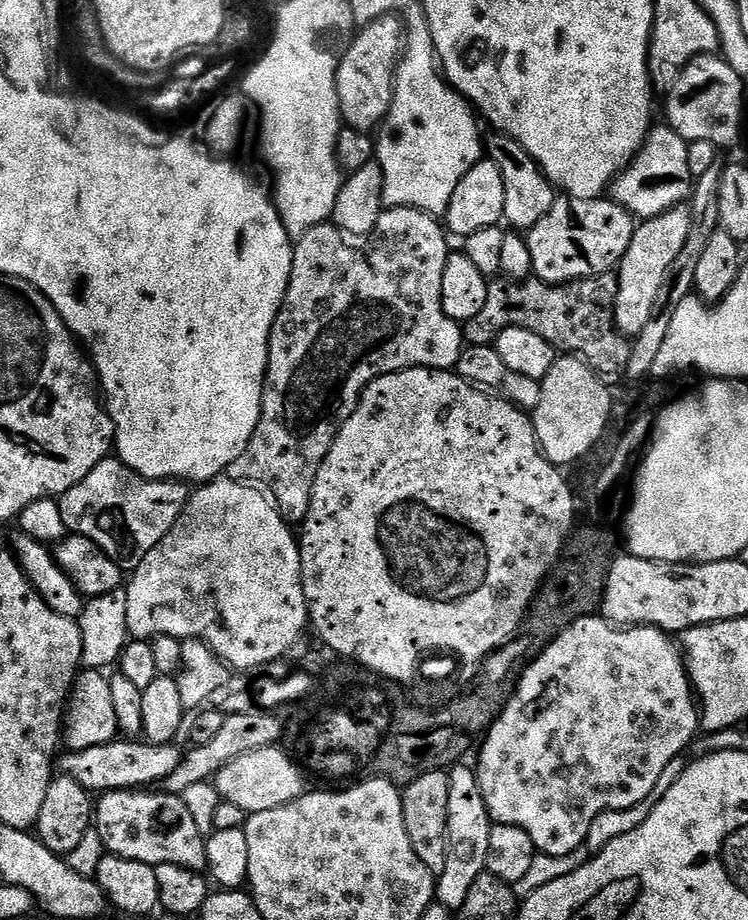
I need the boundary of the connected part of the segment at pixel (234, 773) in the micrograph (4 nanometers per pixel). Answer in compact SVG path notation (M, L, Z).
M273 746L234 758L234 762L230 762L214 778L221 797L227 803L241 808L246 814L251 814L281 808L299 796L305 795L305 773L298 767L297 761L289 753L288 757L282 749L283 747Z

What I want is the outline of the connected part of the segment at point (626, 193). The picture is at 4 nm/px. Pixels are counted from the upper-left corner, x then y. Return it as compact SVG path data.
M670 126L663 127L653 127L646 138L646 142L640 148L640 152L637 153L635 160L631 161L628 167L610 185L611 199L618 204L625 205L633 217L636 218L661 216L663 212L681 207L692 195L694 179L690 172L689 159L687 157L689 141L682 139Z

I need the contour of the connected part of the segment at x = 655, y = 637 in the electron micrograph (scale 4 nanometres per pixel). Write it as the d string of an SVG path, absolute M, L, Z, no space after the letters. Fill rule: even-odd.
M600 614L584 616L581 620L575 620L562 634L555 636L551 646L535 657L523 669L522 675L524 677L519 677L510 702L502 710L499 718L492 723L479 745L480 761L474 764L474 771L478 778L478 786L482 790L482 798L488 807L488 815L497 824L509 824L526 830L526 834L530 834L534 842L537 853L562 856L585 847L594 818L609 810L626 810L630 806L638 806L638 802L645 800L654 790L654 786L658 786L662 770L666 770L666 766L670 766L674 758L684 756L687 748L690 748L701 731L698 701L692 690L692 682L688 678L688 669L684 666L681 649L674 643L673 637L661 628L620 627L610 620L605 620Z

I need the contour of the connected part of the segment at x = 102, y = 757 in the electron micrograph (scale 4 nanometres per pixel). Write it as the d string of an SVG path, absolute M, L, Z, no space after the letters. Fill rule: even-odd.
M117 738L102 746L92 746L90 750L65 751L65 756L63 753L59 757L58 768L63 775L74 778L74 782L78 782L78 786L90 794L144 790L159 785L167 776L174 774L174 770L178 770L182 752L176 747L175 743L150 744L136 738Z

